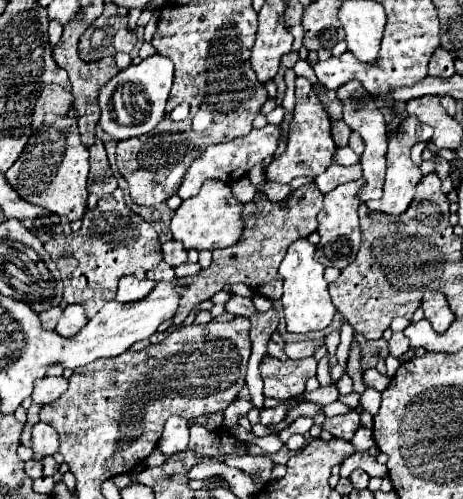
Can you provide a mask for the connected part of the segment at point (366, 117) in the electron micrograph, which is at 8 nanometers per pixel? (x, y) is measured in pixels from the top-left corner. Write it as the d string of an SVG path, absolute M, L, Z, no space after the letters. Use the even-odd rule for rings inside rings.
M353 79L351 83L345 83L343 87L335 89L337 99L343 105L343 121L351 127L351 131L359 133L363 143L365 143L365 151L361 155L361 167L363 167L363 179L365 179L365 187L359 193L359 199L365 203L369 199L379 199L383 195L383 179L385 179L385 151L387 151L387 129L385 129L385 119L383 113L379 111L379 107L375 105L375 99L365 91L365 87Z

